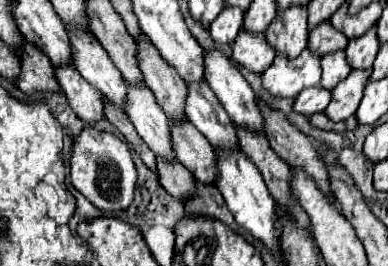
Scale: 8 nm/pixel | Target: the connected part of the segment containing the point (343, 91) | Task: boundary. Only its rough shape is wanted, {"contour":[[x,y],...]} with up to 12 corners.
{"contour":[[354,68],[334,90],[326,116],[356,114],[372,68]]}

